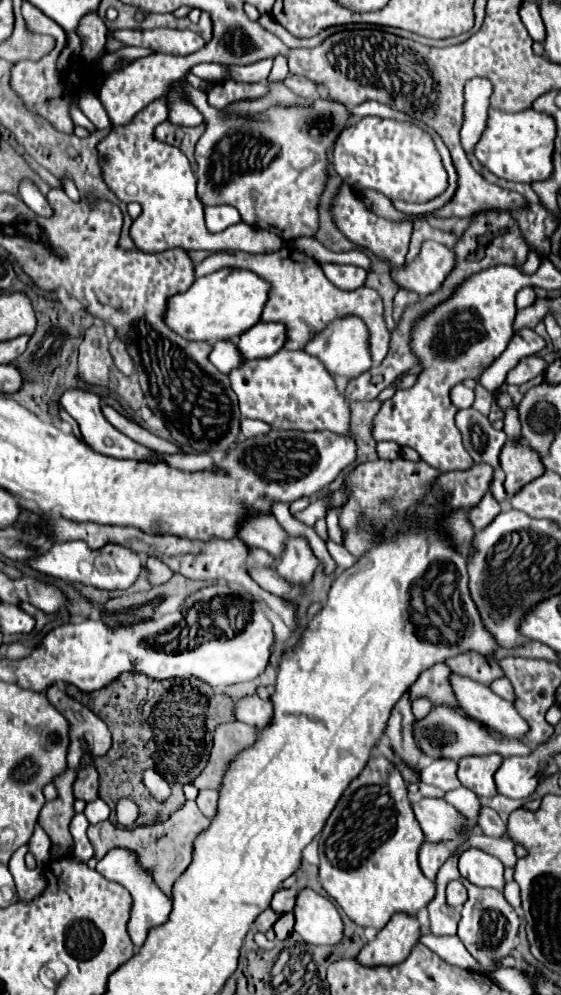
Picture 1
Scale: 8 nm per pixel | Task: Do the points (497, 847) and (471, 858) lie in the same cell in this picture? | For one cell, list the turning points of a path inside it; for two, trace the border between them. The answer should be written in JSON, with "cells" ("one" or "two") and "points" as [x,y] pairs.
{"cells":"two","points":[[459,855],[462,855],[466,849],[475,847],[497,857],[505,868]]}

